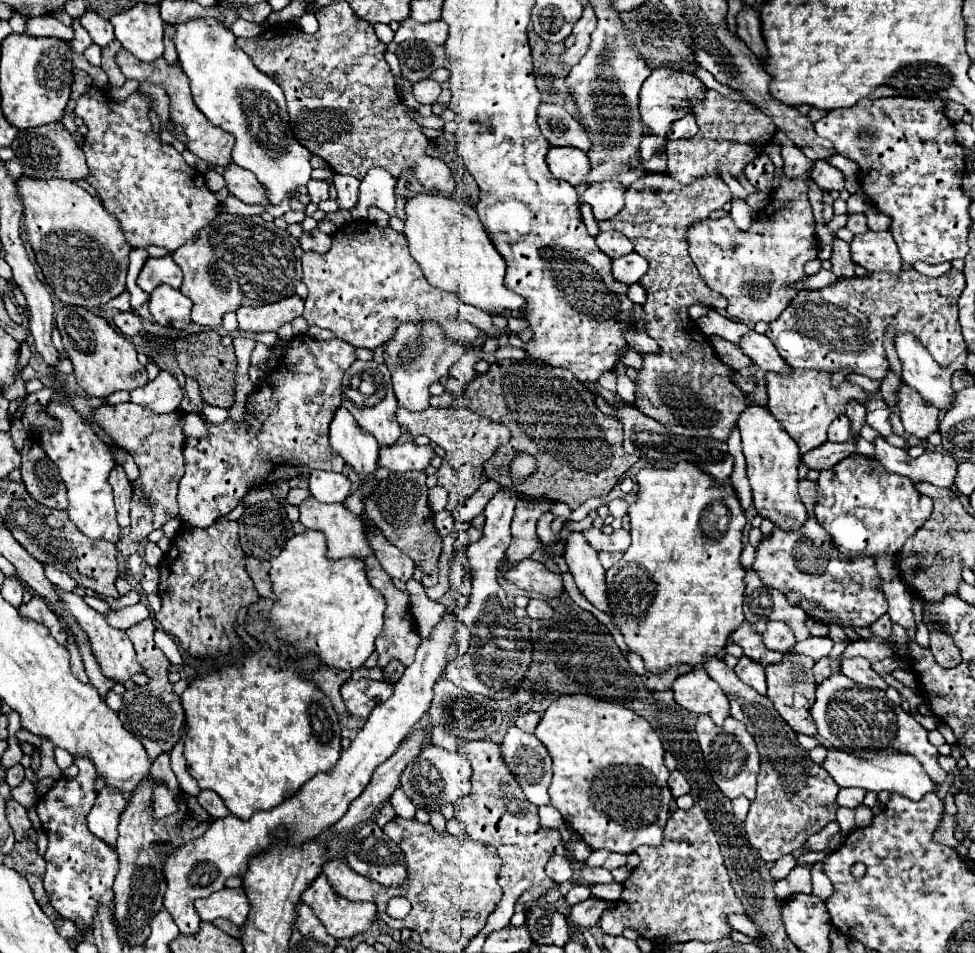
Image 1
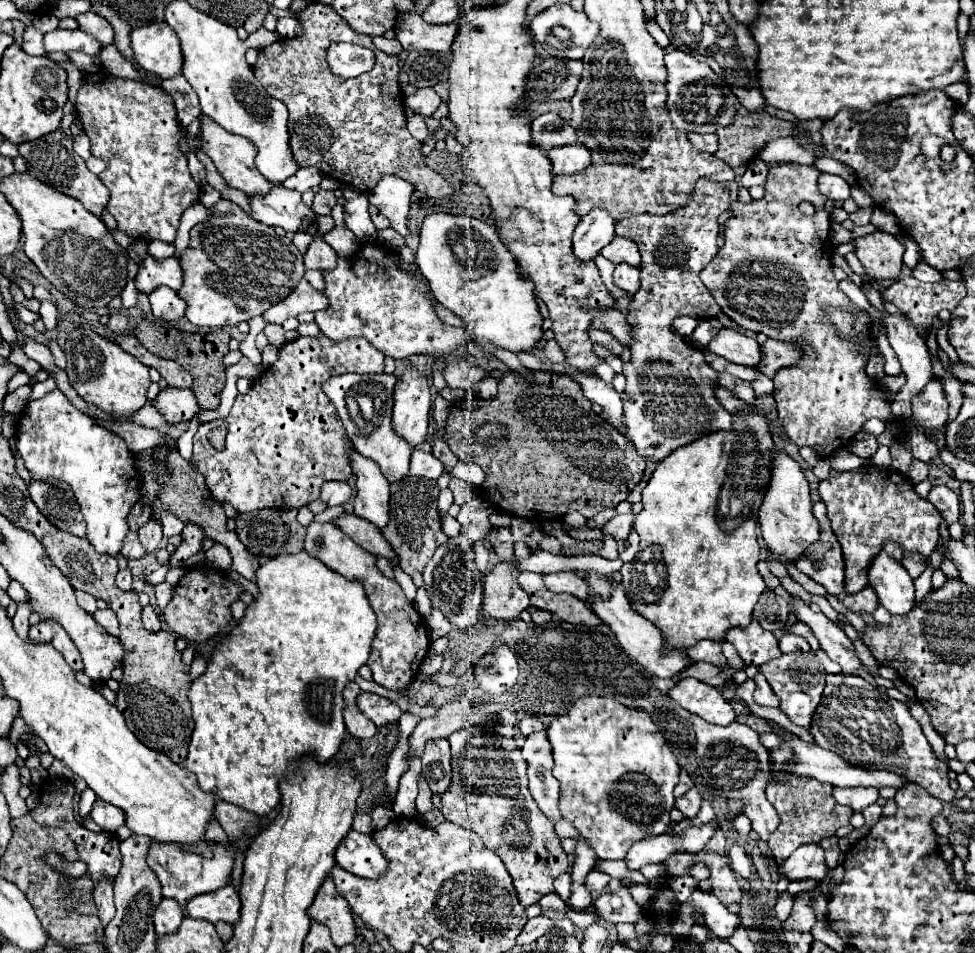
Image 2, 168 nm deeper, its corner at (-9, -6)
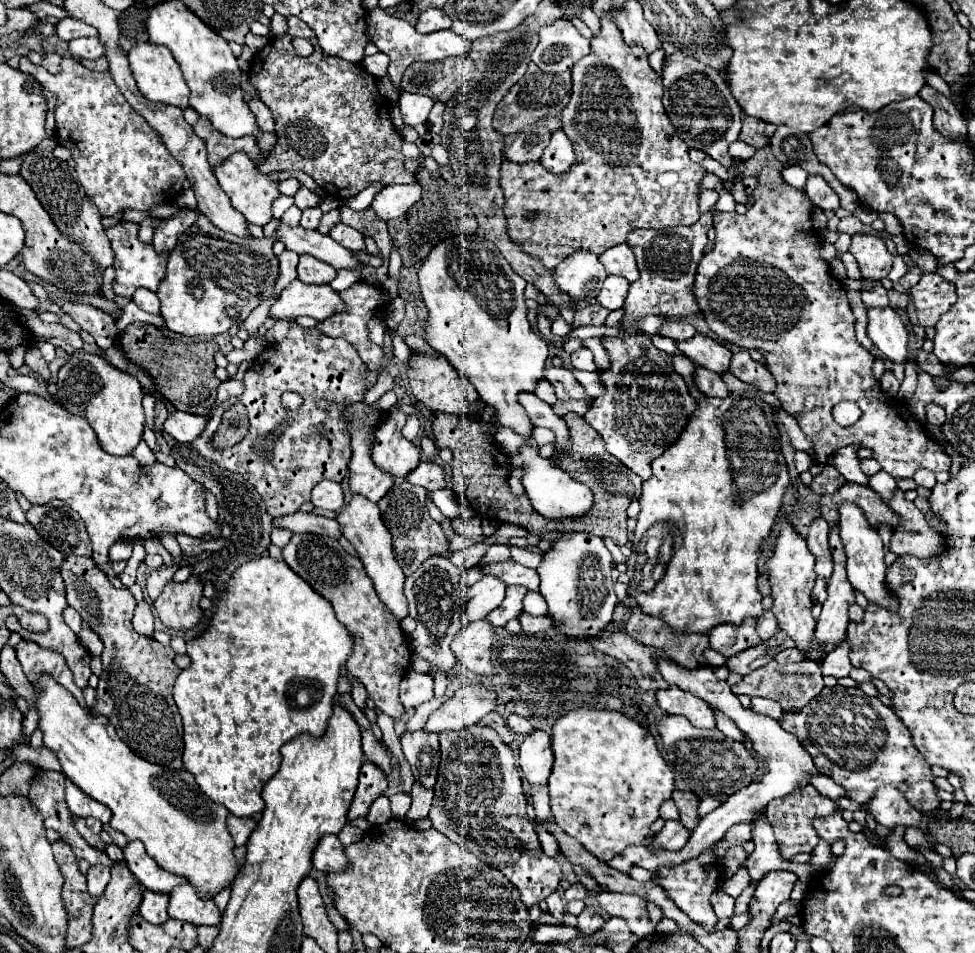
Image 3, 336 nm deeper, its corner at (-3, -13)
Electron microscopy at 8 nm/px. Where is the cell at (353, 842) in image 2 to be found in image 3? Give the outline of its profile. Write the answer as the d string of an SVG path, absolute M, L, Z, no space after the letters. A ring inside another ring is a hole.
M324 835L324 839L320 839L312 857L312 865L322 873L348 871L350 863L344 855L344 845L336 835Z

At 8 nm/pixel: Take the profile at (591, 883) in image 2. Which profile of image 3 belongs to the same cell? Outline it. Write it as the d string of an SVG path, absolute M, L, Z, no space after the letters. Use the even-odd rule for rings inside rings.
M574 883L570 889L566 889L564 893L564 899L566 901L572 901L572 899L586 899L588 897L588 889L580 883Z

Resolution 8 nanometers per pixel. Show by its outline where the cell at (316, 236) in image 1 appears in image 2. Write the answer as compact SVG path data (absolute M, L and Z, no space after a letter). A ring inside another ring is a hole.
M314 238L308 252L304 254L306 270L334 270L336 268L336 252L324 242L324 238Z

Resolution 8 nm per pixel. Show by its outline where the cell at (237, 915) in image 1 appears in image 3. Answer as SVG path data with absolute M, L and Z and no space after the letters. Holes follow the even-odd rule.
M180 885L170 893L168 915L172 919L188 921L196 927L200 925L218 925L222 921L222 913L216 907L214 899L202 899L192 885Z

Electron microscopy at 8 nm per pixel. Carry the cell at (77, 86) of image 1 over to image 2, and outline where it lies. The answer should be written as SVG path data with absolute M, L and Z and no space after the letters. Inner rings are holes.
M70 60L60 62L60 66L62 66L62 68L66 70L66 74L68 74L68 98L70 98L72 104L74 104L74 100L76 100L76 92L78 92L80 84L82 84L82 72L80 72Z

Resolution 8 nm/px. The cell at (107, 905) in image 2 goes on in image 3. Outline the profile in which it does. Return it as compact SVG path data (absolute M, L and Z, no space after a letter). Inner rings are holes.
M92 865L86 879L88 879L90 895L94 899L100 899L100 895L104 893L104 889L106 889L106 885L110 881L110 869L104 867L104 865Z

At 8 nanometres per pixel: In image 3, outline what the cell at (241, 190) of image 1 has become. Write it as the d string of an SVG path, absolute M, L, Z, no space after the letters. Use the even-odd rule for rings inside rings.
M280 223L276 229L278 239L286 245L286 249L296 251L298 255L310 253L326 263L330 263L334 269L354 269L360 265L360 261L352 255L352 251L340 247L330 235L322 235L320 231L308 231L300 225L290 227L286 223Z

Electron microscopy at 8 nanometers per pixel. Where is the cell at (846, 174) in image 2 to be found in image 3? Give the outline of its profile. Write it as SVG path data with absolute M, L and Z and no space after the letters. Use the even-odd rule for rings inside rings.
M784 167L782 175L784 175L786 183L790 183L794 187L802 187L806 183L806 177L808 177L808 173L800 167Z

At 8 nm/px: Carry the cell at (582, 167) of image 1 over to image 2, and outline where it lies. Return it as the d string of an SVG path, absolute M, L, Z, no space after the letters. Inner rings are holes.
M576 142L552 148L548 152L548 158L552 162L554 174L574 174L582 172L590 164L590 150L584 148L580 142Z

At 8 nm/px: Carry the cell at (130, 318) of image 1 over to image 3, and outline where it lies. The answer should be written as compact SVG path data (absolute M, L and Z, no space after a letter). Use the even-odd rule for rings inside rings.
M50 295L50 299L56 301L64 309L64 313L68 313L84 331L88 331L96 339L98 347L108 349L116 341L114 319L108 313L88 303L68 303L66 299L60 299L56 295Z

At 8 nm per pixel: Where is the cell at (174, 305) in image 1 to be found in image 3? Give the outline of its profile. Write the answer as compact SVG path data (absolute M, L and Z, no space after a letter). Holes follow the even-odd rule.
M138 289L132 297L132 301L146 313L152 313L152 315L160 315L160 301L158 301L158 295L154 291L148 291L148 289Z

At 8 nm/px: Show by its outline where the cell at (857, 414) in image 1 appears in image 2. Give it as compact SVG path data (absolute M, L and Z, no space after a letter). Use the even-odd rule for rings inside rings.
M858 432L854 436L854 440L850 442L850 452L860 456L860 458L870 458L874 452L878 450L878 442L872 434L866 434L866 432Z

